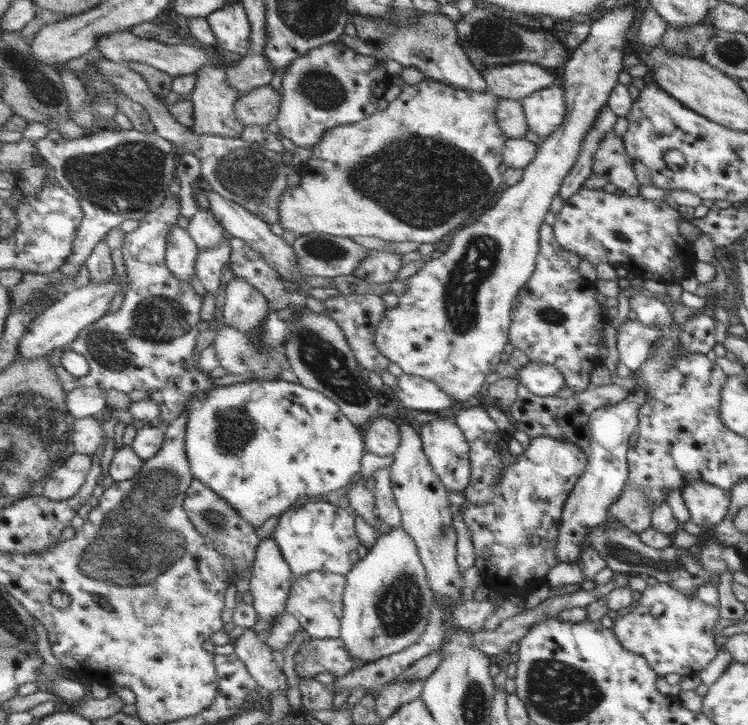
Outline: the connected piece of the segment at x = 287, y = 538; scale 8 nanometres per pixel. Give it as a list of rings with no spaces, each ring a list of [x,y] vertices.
[[[311,500],[305,506],[295,506],[285,512],[273,538],[279,542],[295,578],[305,578],[307,574],[315,572],[331,572],[347,578],[361,560],[357,552],[361,540],[357,532],[357,516],[351,510],[337,508],[327,500]]]

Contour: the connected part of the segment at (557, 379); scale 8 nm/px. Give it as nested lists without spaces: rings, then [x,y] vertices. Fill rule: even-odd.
[[[529,362],[517,372],[517,382],[521,382],[529,392],[537,396],[553,396],[565,388],[565,376],[557,366],[543,362]]]

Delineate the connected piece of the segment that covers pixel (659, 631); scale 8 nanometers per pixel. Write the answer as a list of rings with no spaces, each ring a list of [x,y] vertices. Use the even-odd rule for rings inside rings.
[[[667,584],[647,586],[643,592],[637,592],[635,602],[631,604],[631,612],[621,618],[617,616],[617,622],[611,630],[615,632],[615,638],[619,640],[619,644],[625,650],[643,656],[647,660],[647,664],[651,666],[651,670],[659,674],[659,678],[663,678],[665,674],[671,674],[671,672],[675,672],[679,676],[695,676],[703,668],[707,668],[707,664],[717,654],[715,632],[713,632],[715,622],[721,618],[717,602],[719,602],[719,592],[715,586],[701,586],[695,590],[695,594],[681,594]]]

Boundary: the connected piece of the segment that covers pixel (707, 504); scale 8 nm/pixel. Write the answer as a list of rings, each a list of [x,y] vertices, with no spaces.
[[[693,482],[681,490],[681,498],[691,516],[691,522],[703,530],[717,528],[731,506],[731,490],[719,490],[707,482]]]

